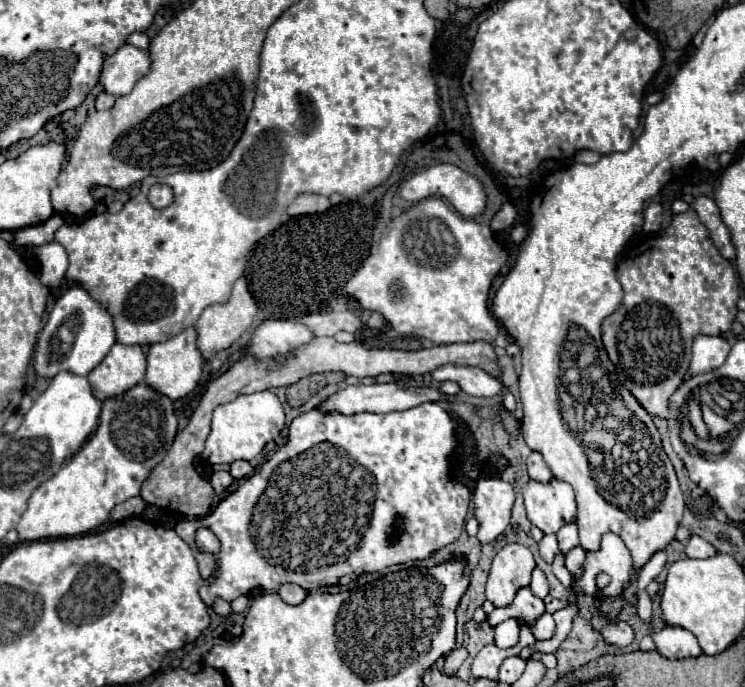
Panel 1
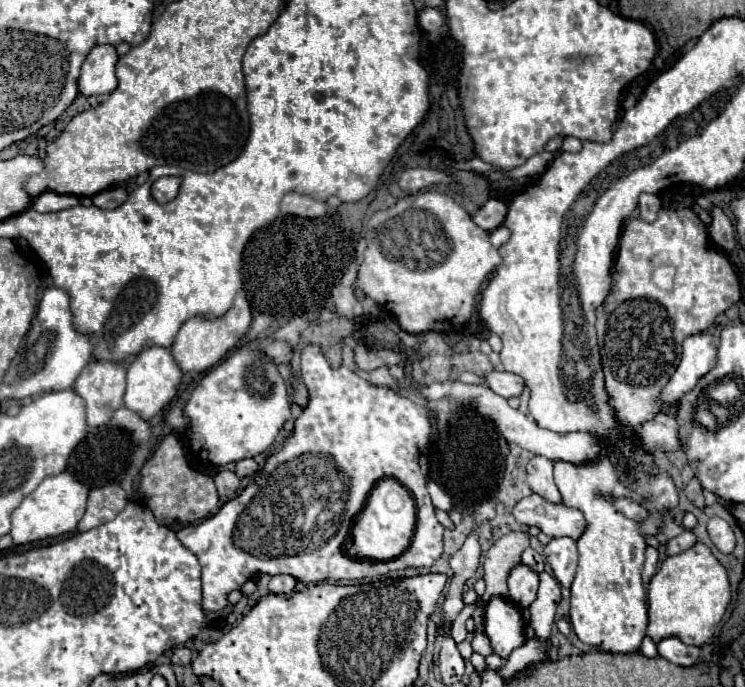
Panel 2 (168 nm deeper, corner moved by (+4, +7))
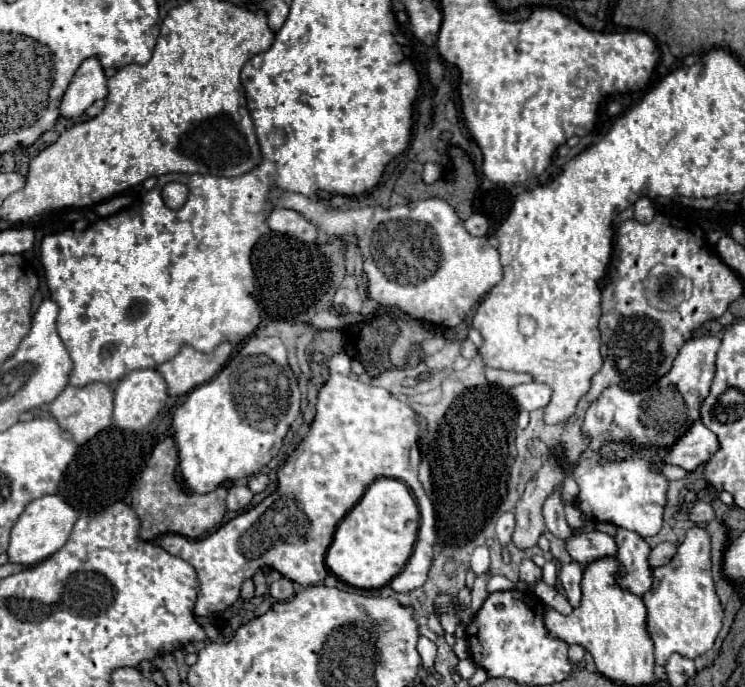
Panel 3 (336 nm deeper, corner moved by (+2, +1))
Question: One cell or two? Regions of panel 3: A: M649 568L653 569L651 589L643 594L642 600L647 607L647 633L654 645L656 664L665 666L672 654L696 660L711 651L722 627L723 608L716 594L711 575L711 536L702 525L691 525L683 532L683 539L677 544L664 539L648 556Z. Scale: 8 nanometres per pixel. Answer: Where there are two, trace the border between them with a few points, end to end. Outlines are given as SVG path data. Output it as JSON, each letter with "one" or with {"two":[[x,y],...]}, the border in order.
{"A":{"two":[[677,544],[674,554],[670,559],[653,569]]}}

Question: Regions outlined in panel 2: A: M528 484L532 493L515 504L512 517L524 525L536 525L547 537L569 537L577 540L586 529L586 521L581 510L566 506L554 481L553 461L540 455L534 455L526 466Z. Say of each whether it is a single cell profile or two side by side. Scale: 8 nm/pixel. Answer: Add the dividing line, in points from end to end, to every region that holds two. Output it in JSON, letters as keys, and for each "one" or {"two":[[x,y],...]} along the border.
{"A":{"two":[[532,492],[538,493],[549,501],[561,501]]}}

